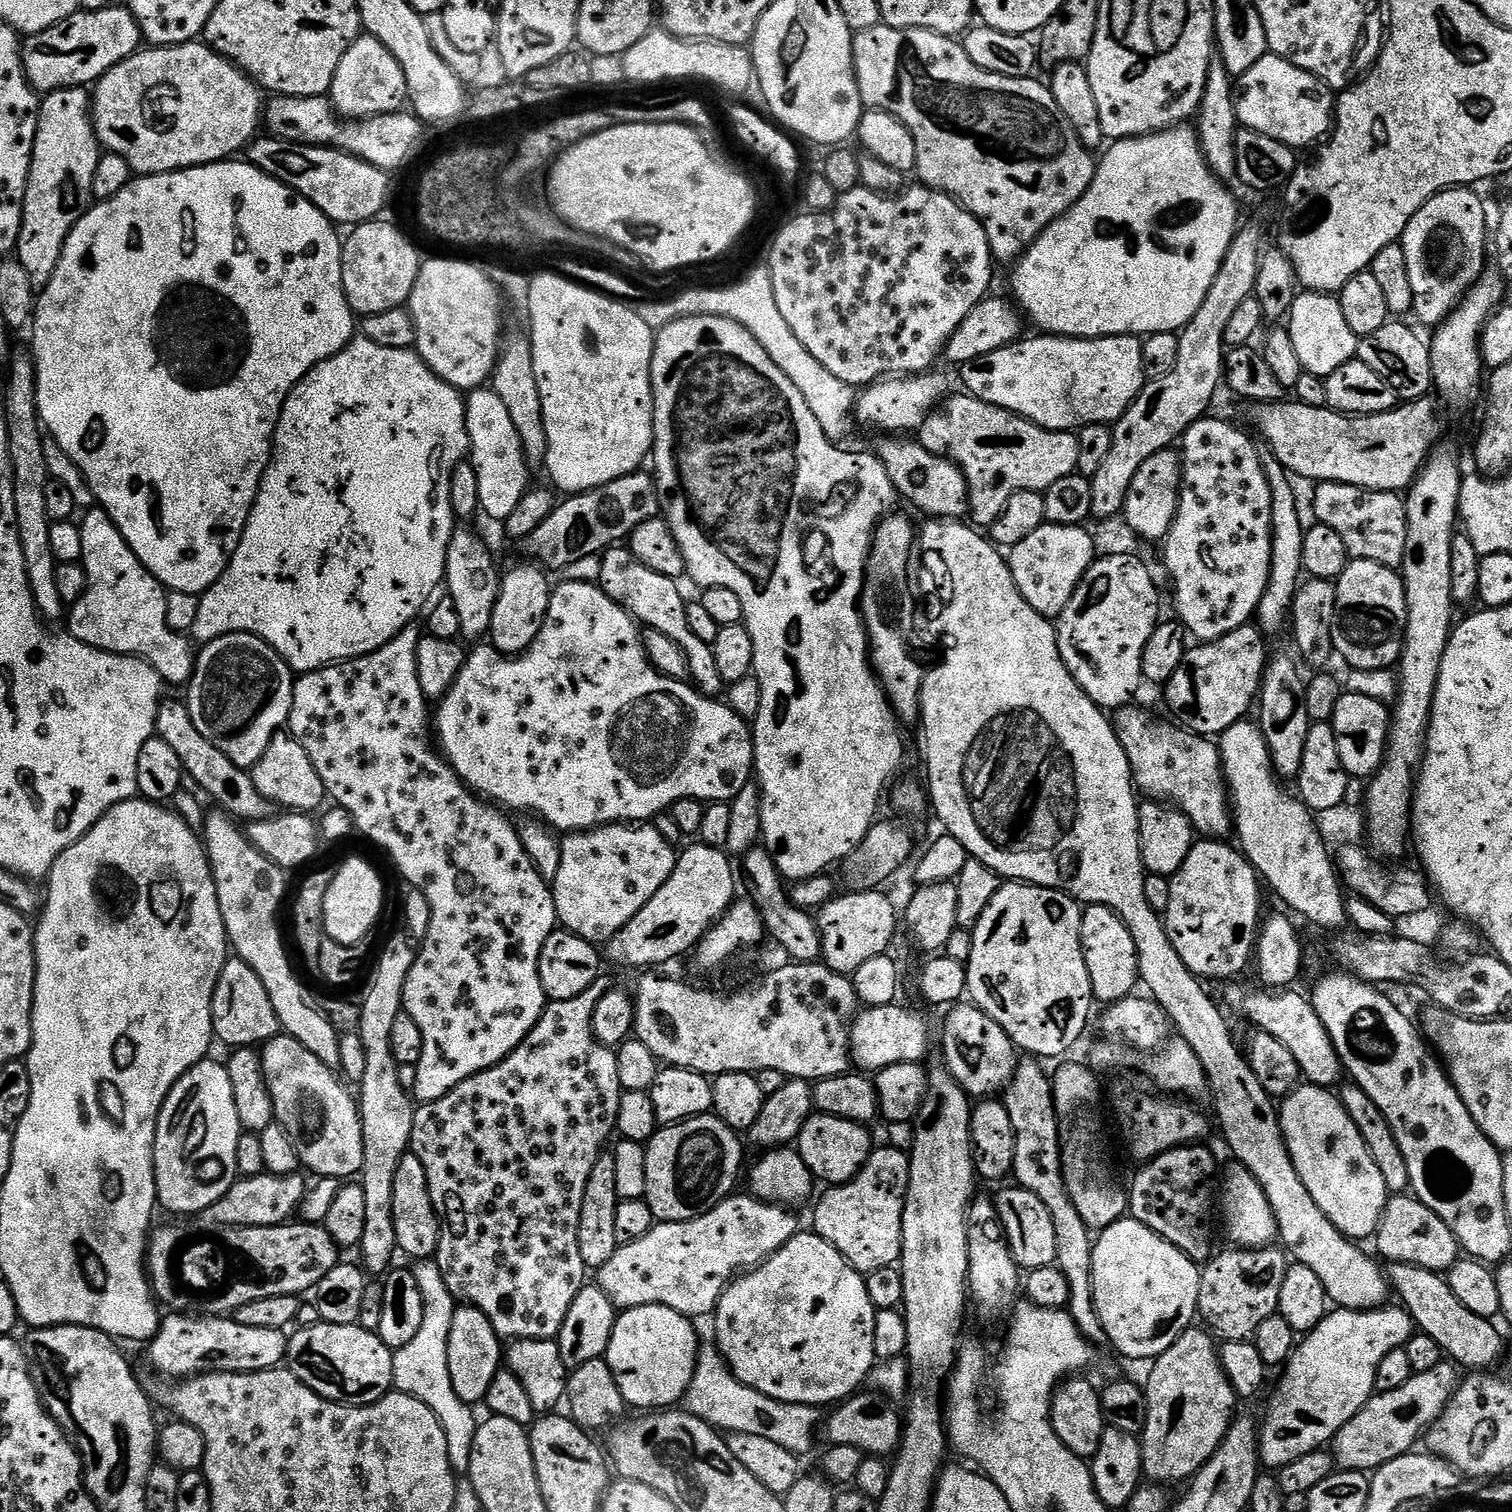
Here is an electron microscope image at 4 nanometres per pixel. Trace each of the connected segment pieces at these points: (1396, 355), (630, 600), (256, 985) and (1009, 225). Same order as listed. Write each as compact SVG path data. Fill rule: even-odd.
M1394 320L1357 343L1357 359L1366 362L1401 401L1423 399L1432 388L1431 353L1427 343L1404 322Z
M613 546L600 556L602 570L598 587L604 591L618 606L622 606L632 615L632 619L644 628L653 628L666 638L676 642L682 654L686 654L691 683L703 696L719 697L725 691L726 685L722 674L718 674L718 666L714 663L711 644L702 642L694 630L690 630L690 618L686 618L688 604L680 593L680 584L666 578L666 574L658 574L658 570L650 570L650 566L642 566L638 558L634 558L632 549L627 546ZM720 692L720 693L719 693Z
M230 958L218 978L218 986L212 999L212 1031L215 1039L229 1044L229 1049L263 1046L275 1036L281 1035L278 1014L274 1014L274 1002L270 1002L270 994L266 994L266 986L262 986L262 978L250 970L246 961Z
M882 22L870 30L862 30L853 35L852 53L854 54L854 70L856 71L858 90L865 109L889 112L891 116L899 118L902 126L906 126L906 130L910 130L916 151L915 179L925 188L933 188L939 192L950 194L966 211L973 212L979 220L984 222L993 261L1009 260L1009 262L1015 262L1019 260L1024 255L1025 250L1059 216L1069 212L1078 202L1078 198L1082 198L1082 194L1086 194L1086 190L1096 173L1097 157L1080 141L1079 134L1075 129L1066 127L1066 121L1061 115L1058 103L1055 102L1054 94L1051 93L1047 83L1039 84L1036 78L1022 80L1006 78L1002 74L982 70L978 66L974 66L974 62L970 62L970 54L966 54L964 45L959 39L943 36L924 28L894 29Z

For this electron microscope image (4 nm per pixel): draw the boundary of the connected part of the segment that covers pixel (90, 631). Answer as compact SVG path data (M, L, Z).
M93 506L87 509L78 523L82 534L80 563L86 570L86 590L67 613L67 631L95 648L147 660L165 685L187 685L196 669L197 653L187 635L179 636L168 625L168 600L164 597L164 585L152 577L134 550L130 550L126 538L122 538L120 529L103 508Z

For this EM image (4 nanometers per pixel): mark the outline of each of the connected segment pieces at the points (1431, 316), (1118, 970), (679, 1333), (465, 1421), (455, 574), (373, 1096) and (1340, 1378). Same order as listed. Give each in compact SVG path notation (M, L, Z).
M1461 186L1459 188L1448 188L1445 192L1439 192L1437 196L1431 196L1424 205L1422 210L1418 210L1418 214L1414 214L1414 218L1410 218L1410 222L1406 226L1402 237L1402 247L1406 254L1406 274L1410 274L1410 290L1412 291L1412 312L1424 324L1432 324L1431 326L1439 326L1443 324L1444 319L1450 313L1455 312L1460 305L1464 295L1471 290L1473 284L1485 275L1486 268L1484 268L1484 243L1490 240L1490 232L1484 229L1484 204L1480 201L1480 196L1468 186Z
M1089 904L1080 917L1080 941L1086 970L1090 970L1090 986L1093 997L1101 1005L1116 1004L1137 991L1140 971L1138 954L1130 930L1126 930L1124 919L1106 906Z
M661 1304L625 1308L616 1317L616 1325L610 1334L610 1346L606 1359L614 1374L614 1382L618 1382L618 1390L622 1394L625 1405L632 1404L636 1410L668 1410L685 1399L688 1387L694 1378L696 1359L700 1357L702 1341L696 1337L696 1328L689 1317L678 1314L678 1310L670 1310Z
M416 1262L410 1270L418 1282L418 1291L422 1294L422 1326L411 1342L395 1349L392 1382L395 1391L418 1398L418 1402L426 1402L426 1406L434 1410L446 1434L446 1450L450 1450L453 1469L464 1474L470 1466L470 1450L474 1446L478 1419L472 1413L475 1412L473 1405L462 1402L462 1398L454 1394L454 1382L450 1382L450 1362L446 1358L446 1350L450 1342L450 1322L454 1322L458 1302L450 1294L446 1278L435 1262Z
M468 526L457 527L452 533L452 541L448 547L446 589L448 588L447 595L458 610L460 636L465 641L479 641L488 636L490 618L494 614L494 602L498 602L501 579L501 573L496 573L496 560L492 557L491 550L484 545L483 538L478 533L471 532Z
M401 932L389 940L380 956L368 994L360 1004L360 1020L357 1024L356 1033L366 1057L365 1073L358 1081L358 1107L363 1124L363 1170L360 1185L366 1196L366 1227L362 1230L358 1253L364 1259L363 1267L369 1273L387 1273L393 1267L392 1255L397 1255L398 1252L392 1205L394 1174L398 1163L411 1147L416 1108L409 1091L401 1086L398 1079L399 1064L390 1050L390 1033L394 1021L403 1011L406 975L416 961L416 954L415 945L405 933Z
M1385 1306L1372 1308L1368 1312L1355 1312L1349 1308L1329 1311L1323 1322L1307 1333L1297 1343L1293 1353L1283 1365L1284 1377L1268 1404L1268 1414L1258 1430L1260 1459L1268 1470L1279 1470L1306 1454L1323 1449L1362 1410L1364 1403L1376 1392L1378 1362L1390 1354L1390 1350L1402 1348L1414 1335L1412 1315L1403 1307Z

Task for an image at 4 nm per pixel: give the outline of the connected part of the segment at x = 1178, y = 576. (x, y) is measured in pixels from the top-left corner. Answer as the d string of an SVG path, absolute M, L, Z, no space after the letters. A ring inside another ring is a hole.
M1201 418L1192 423L1184 432L1182 445L1182 463L1180 465L1180 501L1176 517L1172 523L1172 528L1162 541L1164 547L1164 568L1168 571L1168 576L1172 579L1172 600L1176 603L1176 612L1179 623L1186 629L1189 637L1193 636L1193 641L1207 642L1217 640L1234 630L1238 630L1242 625L1249 623L1255 617L1258 606L1262 602L1262 594L1268 585L1268 575L1270 574L1270 558L1272 557L1272 545L1266 542L1266 521L1270 516L1272 507L1272 495L1268 489L1268 483L1264 477L1264 471L1260 465L1260 453L1257 445L1252 445L1253 437L1243 432L1240 428L1235 428L1228 420L1208 420Z

